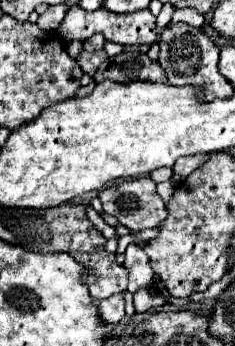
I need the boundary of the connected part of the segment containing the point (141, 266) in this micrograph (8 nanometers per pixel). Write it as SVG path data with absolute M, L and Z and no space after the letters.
M130 245L130 247L126 249L124 267L130 269L130 283L128 283L128 291L130 291L130 293L136 293L136 291L146 289L146 287L152 285L154 271L152 271L152 267L150 267L148 255L146 255L140 247Z

